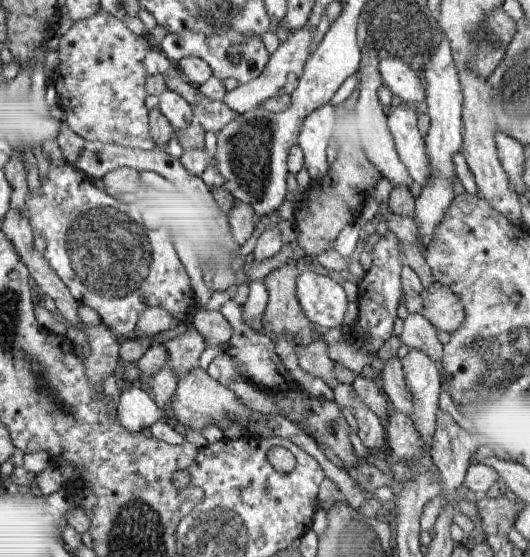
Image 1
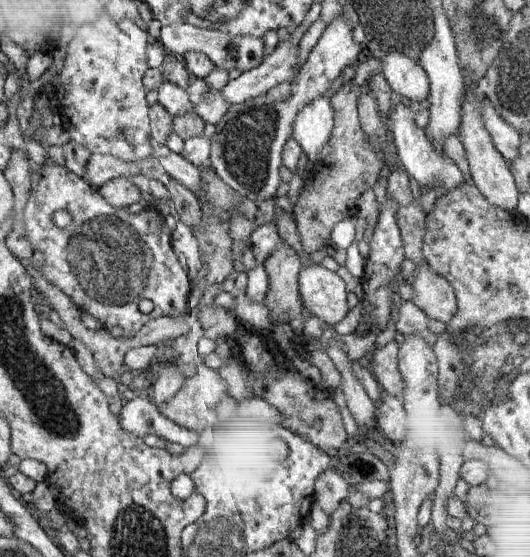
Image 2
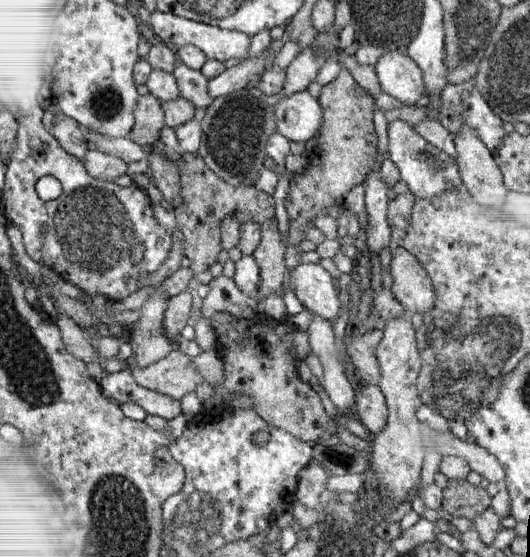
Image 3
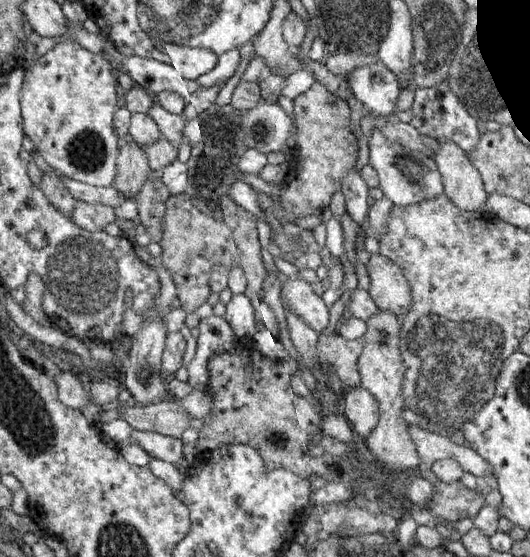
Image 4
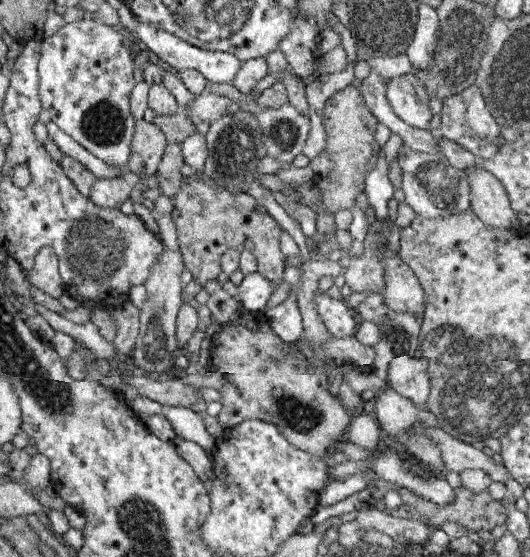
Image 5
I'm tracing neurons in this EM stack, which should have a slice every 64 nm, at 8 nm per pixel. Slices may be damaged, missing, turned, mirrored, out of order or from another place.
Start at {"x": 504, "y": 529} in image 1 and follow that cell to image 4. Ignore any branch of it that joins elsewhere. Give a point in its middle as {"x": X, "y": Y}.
{"x": 452, "y": 502}

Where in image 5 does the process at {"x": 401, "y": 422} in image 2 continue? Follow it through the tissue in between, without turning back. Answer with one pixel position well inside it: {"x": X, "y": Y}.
{"x": 394, "y": 413}

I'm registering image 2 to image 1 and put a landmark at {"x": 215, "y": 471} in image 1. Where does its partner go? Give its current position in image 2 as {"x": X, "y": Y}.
{"x": 217, "y": 480}

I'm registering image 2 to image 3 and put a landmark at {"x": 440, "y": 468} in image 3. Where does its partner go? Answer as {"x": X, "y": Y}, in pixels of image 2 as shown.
{"x": 457, "y": 472}

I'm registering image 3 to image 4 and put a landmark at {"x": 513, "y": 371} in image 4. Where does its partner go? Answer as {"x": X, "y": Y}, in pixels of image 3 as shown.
{"x": 522, "y": 372}

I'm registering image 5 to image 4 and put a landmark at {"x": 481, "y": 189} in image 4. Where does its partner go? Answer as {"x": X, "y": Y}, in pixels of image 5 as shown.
{"x": 506, "y": 200}

